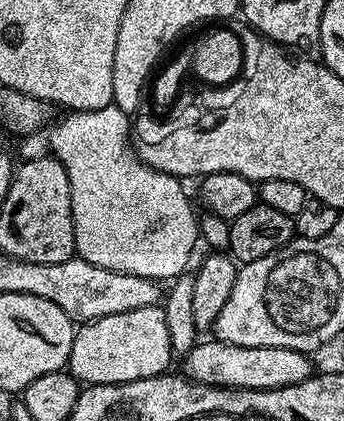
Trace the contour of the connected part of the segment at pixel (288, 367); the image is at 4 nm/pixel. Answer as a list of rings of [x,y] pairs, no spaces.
[[[216,338],[202,339],[183,358],[184,375],[195,382],[211,386],[231,386],[247,390],[267,390],[279,386],[295,386],[314,375],[308,355],[275,346],[235,346]]]

